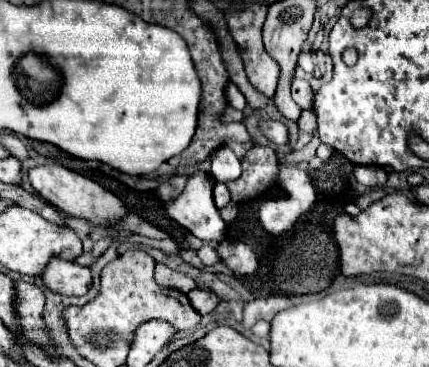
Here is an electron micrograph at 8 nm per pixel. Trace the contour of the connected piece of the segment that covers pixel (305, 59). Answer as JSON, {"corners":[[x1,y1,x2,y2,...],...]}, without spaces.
{"corners":[[306,41,302,47,298,61,299,66,309,73,313,73,314,71,314,63,311,58,312,50,314,50,313,45,309,41]]}

